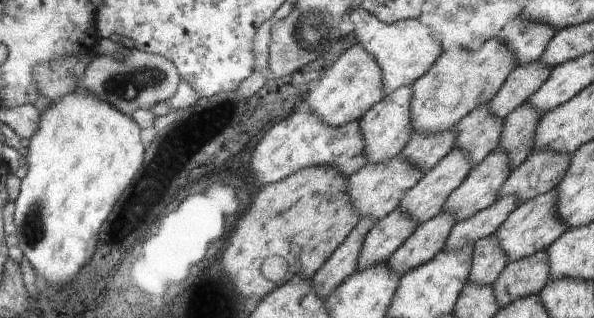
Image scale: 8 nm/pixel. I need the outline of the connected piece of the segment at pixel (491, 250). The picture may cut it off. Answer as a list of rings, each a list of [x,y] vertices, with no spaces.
[[[495,234],[477,240],[471,254],[471,271],[468,284],[491,286],[509,263],[507,254],[501,250]]]

